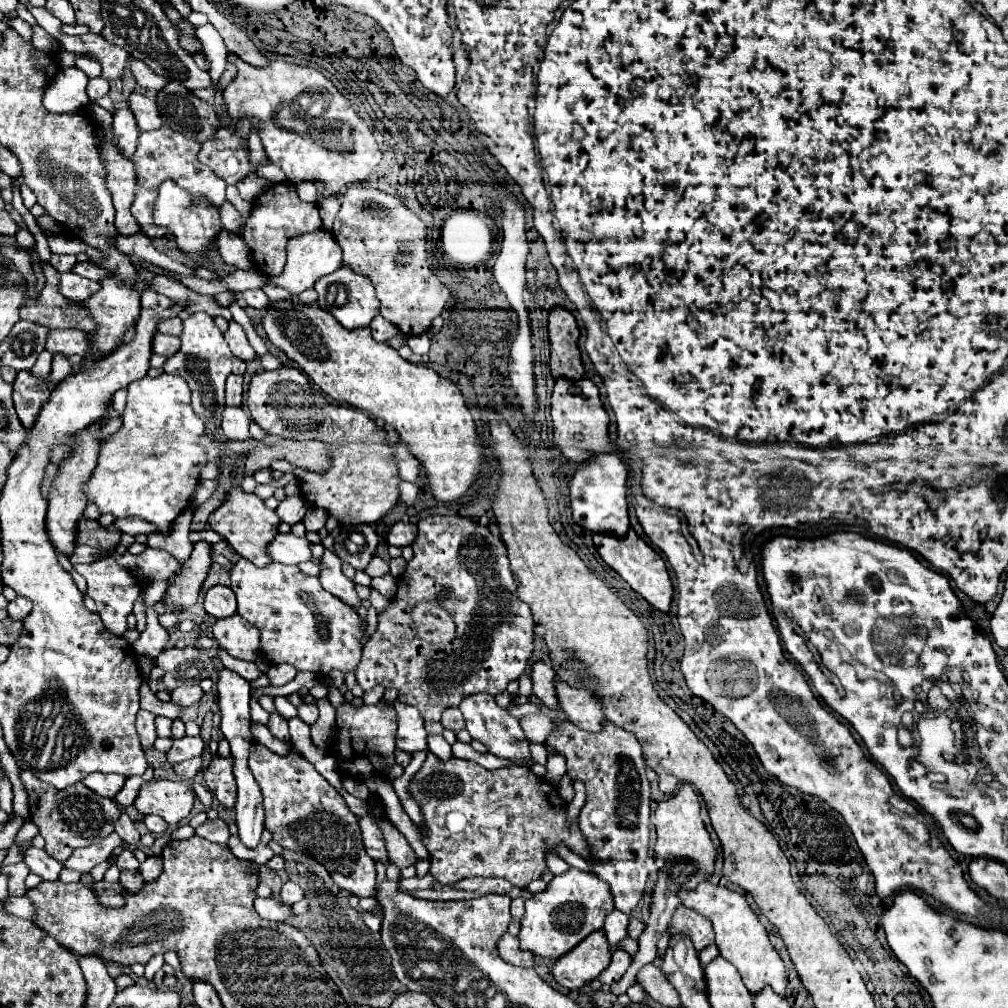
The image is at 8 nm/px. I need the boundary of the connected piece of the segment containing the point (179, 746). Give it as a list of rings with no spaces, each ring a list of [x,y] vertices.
[[[184,736],[180,740],[174,740],[174,746],[170,748],[170,752],[166,752],[168,762],[178,764],[182,760],[200,756],[206,748],[206,742],[202,740],[202,736]]]

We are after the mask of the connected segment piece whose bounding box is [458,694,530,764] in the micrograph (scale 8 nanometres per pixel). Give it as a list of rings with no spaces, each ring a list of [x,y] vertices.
[[[472,694],[464,696],[464,700],[458,706],[464,714],[466,720],[466,730],[474,740],[480,740],[488,752],[492,752],[498,758],[506,758],[512,764],[522,764],[524,760],[530,760],[530,750],[528,750],[528,740],[514,716],[510,716],[504,708],[500,708],[494,700],[492,694]]]

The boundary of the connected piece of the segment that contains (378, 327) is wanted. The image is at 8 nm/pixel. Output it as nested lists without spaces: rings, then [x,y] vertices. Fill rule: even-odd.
[[[376,316],[370,322],[370,330],[372,330],[372,338],[378,340],[378,342],[386,342],[388,338],[398,334],[398,328],[392,322],[388,322],[386,318],[382,318],[382,316]]]

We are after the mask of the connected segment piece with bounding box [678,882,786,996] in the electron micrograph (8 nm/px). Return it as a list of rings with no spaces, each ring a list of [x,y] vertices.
[[[702,882],[696,890],[680,890],[678,892],[684,906],[694,908],[708,920],[712,920],[714,934],[716,934],[716,946],[720,950],[720,956],[726,958],[736,966],[740,972],[746,988],[750,994],[762,992],[764,986],[770,986],[776,994],[786,996],[786,970],[784,962],[774,950],[774,946],[768,940],[768,932],[758,920],[758,916],[750,910],[746,900],[728,888],[714,886],[710,882]]]

